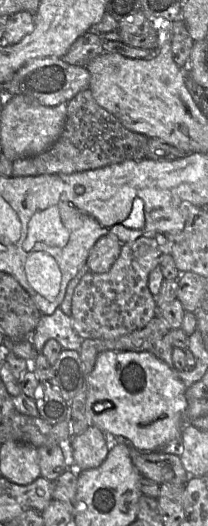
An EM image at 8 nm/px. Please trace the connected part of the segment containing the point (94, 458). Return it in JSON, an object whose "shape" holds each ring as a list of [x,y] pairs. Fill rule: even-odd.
{"shape":[[[94,426],[65,442],[70,443],[74,462],[82,471],[99,467],[110,451],[105,434]]]}

